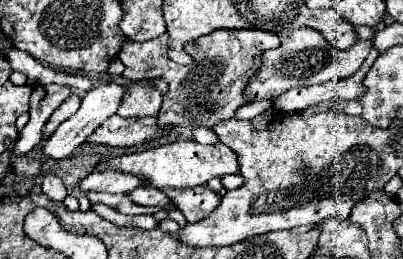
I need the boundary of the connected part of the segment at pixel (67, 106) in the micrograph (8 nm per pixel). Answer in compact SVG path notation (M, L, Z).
M78 96L66 98L66 100L56 108L56 112L50 116L50 120L48 120L46 128L44 128L44 138L48 138L64 120L68 120L68 118L78 110L78 106L80 106L80 98L78 98Z

